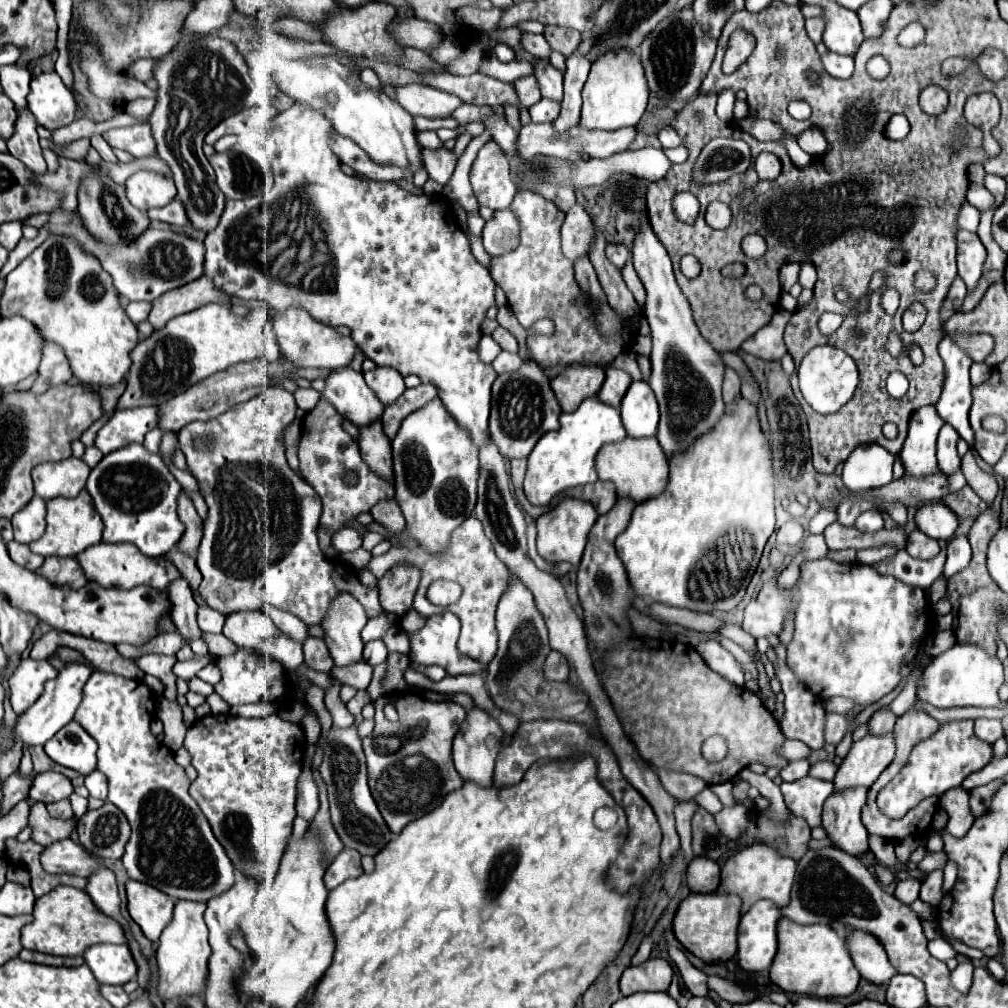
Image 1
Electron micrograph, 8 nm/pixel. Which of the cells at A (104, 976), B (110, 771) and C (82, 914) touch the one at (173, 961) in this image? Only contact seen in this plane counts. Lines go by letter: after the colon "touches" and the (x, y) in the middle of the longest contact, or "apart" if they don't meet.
A: apart
B: touches (191, 900)
C: apart

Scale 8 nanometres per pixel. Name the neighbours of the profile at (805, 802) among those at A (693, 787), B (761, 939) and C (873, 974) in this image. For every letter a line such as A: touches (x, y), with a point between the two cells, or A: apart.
A: apart
B: apart
C: apart

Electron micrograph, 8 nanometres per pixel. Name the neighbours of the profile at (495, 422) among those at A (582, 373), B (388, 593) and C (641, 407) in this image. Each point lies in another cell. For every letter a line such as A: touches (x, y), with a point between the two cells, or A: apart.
A: touches (555, 395)
B: apart
C: apart

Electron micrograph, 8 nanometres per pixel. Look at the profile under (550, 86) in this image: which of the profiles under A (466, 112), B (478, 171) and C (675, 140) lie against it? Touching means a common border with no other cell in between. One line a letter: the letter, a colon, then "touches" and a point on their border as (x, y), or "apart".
A: apart
B: apart
C: apart

